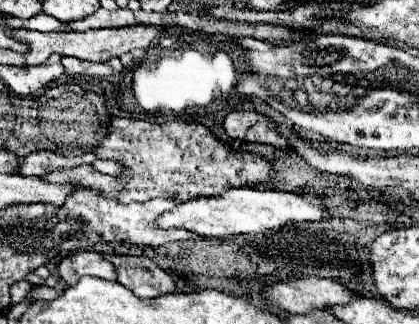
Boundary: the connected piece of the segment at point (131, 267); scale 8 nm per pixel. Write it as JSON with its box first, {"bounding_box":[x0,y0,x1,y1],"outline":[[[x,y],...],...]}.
{"bounding_box":[105,255,177,299],"outline":[[[105,255],[117,267],[119,283],[133,291],[137,297],[153,299],[167,293],[177,293],[177,285],[171,275],[147,257],[131,255]]]}

